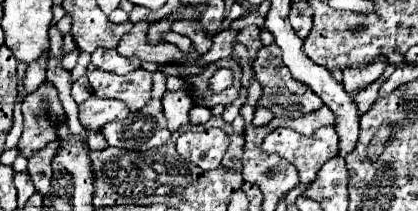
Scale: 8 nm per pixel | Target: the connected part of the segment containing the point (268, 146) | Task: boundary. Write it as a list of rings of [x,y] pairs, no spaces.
[[[324,126],[312,136],[302,136],[294,130],[278,128],[264,144],[267,154],[280,154],[300,172],[300,182],[312,182],[324,162],[338,156],[338,134],[334,126]]]

